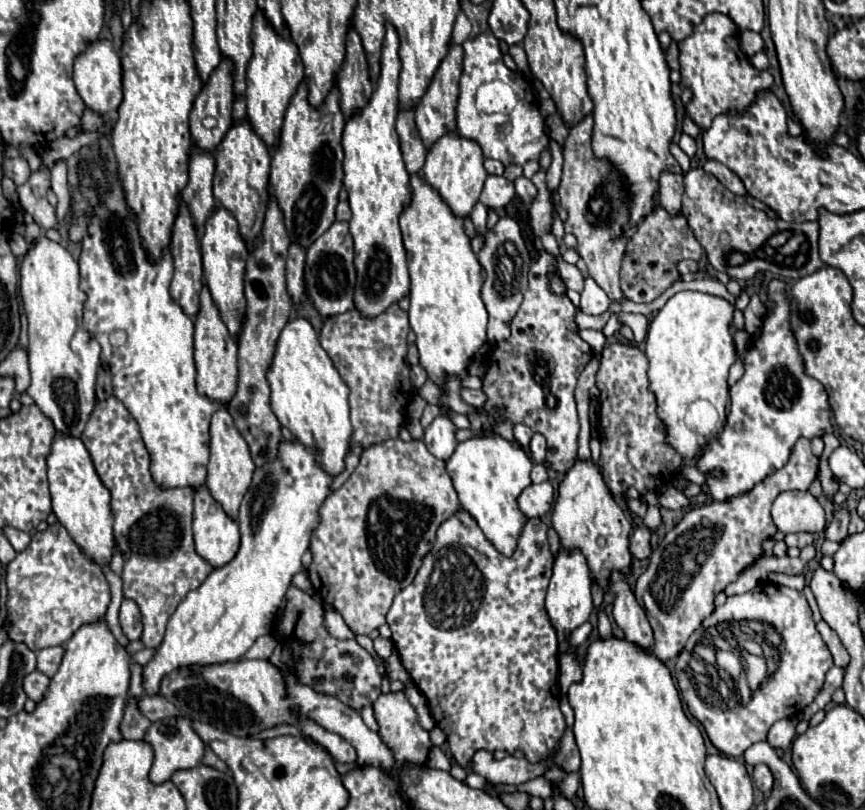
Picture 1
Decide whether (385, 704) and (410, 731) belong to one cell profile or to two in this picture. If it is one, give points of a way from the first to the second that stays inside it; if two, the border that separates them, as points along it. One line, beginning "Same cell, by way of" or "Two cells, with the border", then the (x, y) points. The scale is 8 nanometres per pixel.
Same cell, by way of (397, 717)

